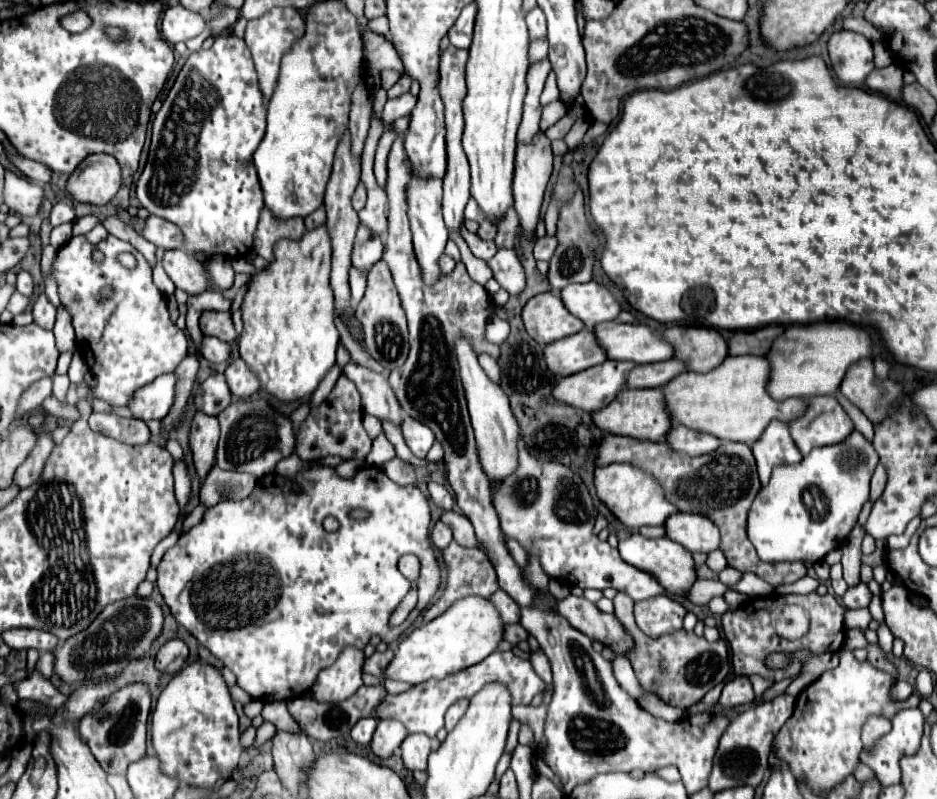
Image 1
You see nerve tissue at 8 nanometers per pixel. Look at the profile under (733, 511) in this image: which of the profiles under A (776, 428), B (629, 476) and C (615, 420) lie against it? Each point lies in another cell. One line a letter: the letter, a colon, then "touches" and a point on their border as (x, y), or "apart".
A: touches (755, 465)
B: touches (645, 473)
C: touches (634, 437)

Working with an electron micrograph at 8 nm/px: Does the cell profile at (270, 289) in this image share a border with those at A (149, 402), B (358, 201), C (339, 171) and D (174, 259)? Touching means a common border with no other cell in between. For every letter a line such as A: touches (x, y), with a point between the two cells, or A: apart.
A: apart
B: apart
C: touches (330, 269)
D: apart

